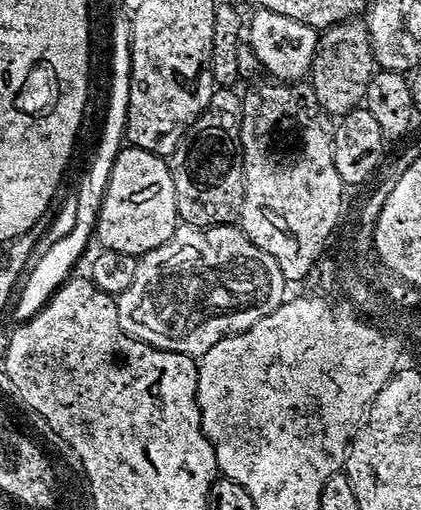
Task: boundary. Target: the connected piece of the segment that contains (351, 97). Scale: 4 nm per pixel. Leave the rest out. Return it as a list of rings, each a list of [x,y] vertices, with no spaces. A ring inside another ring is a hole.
[[[362,19],[342,20],[319,37],[319,49],[311,63],[309,83],[319,105],[328,116],[338,118],[363,104],[369,78],[377,71],[367,25]]]

